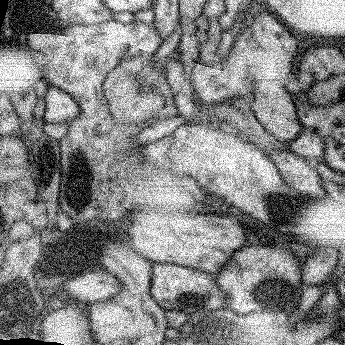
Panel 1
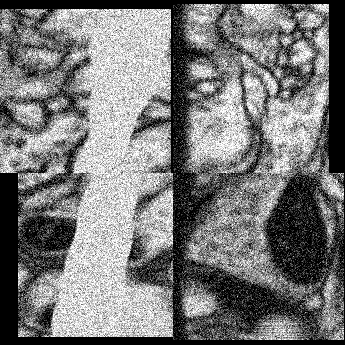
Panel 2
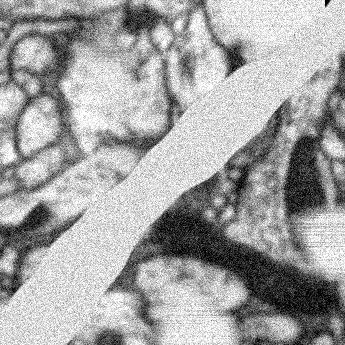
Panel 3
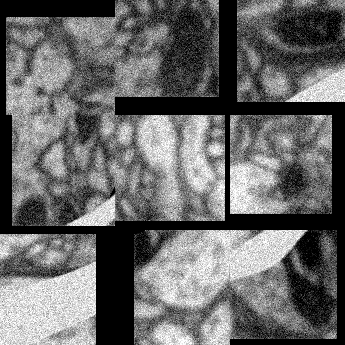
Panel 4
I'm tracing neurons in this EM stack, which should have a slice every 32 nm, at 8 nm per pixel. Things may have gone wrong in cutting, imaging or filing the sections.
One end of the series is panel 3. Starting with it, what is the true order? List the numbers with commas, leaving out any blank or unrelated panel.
3, 2, 4, 1

